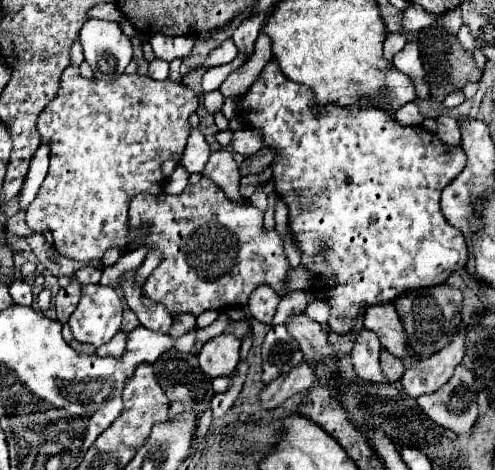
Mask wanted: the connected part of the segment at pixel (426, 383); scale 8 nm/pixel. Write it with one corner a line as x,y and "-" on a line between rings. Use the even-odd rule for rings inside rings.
464,333
452,337
446,349
440,349
428,359
422,359
408,367
400,379
404,393
410,397
420,397
424,393
434,393
434,389
442,387
448,377
454,373
454,367
464,357

